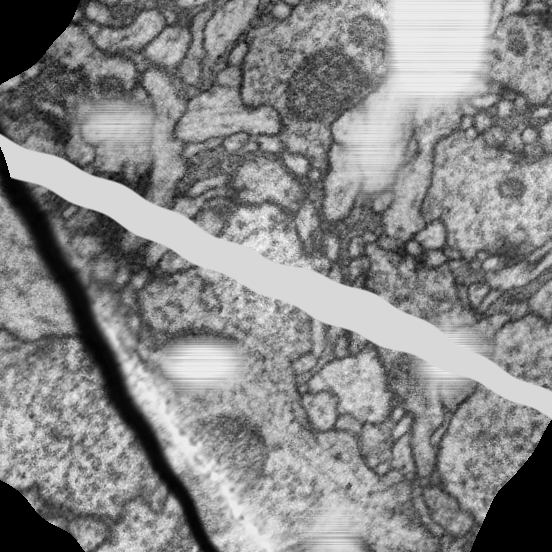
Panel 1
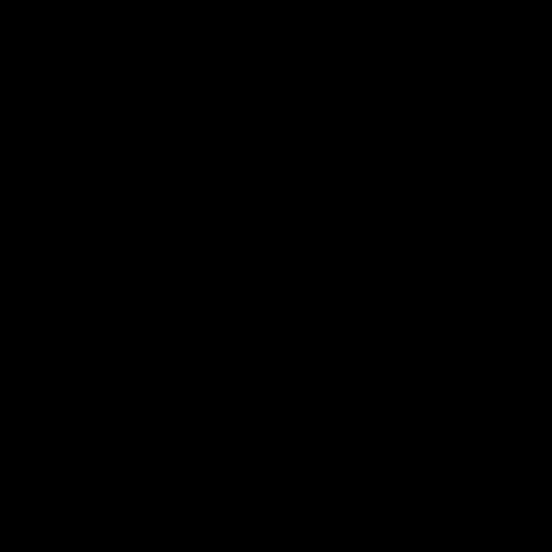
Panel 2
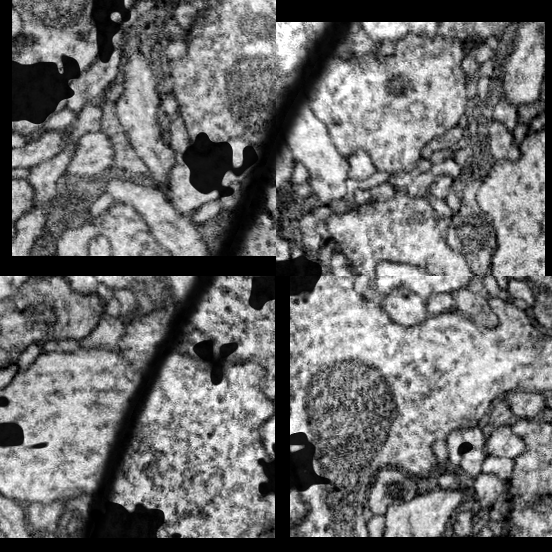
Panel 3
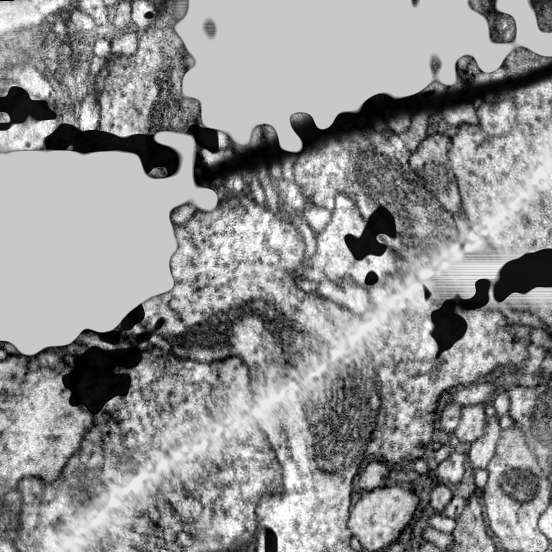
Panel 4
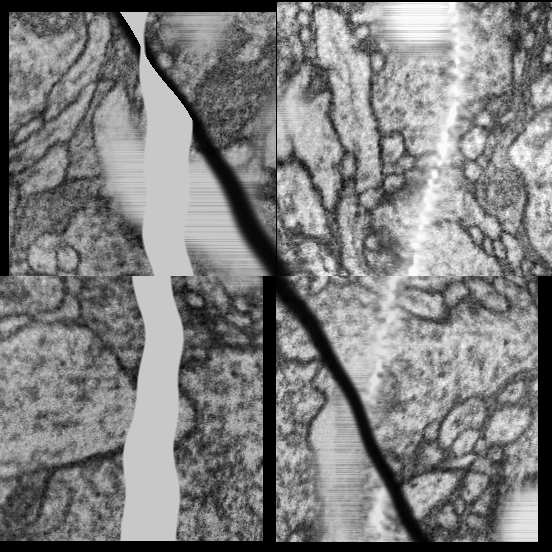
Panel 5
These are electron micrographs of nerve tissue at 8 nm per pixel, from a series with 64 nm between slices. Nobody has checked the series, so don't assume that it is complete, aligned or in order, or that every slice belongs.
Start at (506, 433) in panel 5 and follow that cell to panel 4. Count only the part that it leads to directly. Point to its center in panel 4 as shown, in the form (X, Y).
(472, 418)

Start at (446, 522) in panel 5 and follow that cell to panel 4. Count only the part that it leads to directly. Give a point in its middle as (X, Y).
(441, 495)

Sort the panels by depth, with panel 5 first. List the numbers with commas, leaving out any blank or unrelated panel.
5, 3, 1, 4

